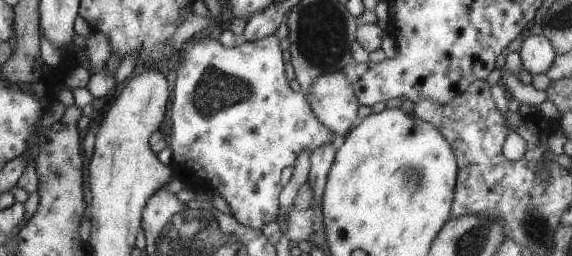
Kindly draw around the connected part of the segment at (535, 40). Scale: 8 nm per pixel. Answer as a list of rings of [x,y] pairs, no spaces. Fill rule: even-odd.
[[[544,35],[526,37],[520,46],[519,55],[522,60],[522,68],[531,75],[544,74],[544,71],[549,71],[556,58],[550,41]]]

